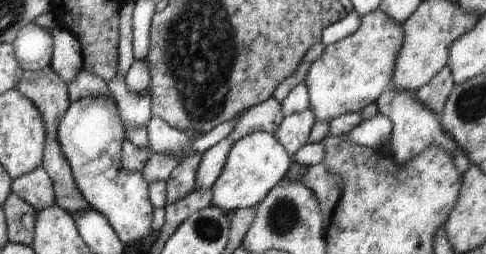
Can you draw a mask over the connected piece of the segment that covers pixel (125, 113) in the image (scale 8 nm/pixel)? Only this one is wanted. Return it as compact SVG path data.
M126 76L116 77L109 82L109 87L118 102L121 119L127 135L134 129L147 129L154 118L151 90L145 93L135 93L129 89Z

